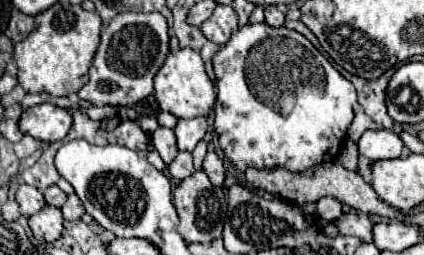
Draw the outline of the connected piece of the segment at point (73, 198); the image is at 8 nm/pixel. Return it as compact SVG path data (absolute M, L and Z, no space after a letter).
M76 193L68 195L66 203L62 205L62 213L64 213L64 219L68 219L68 221L74 221L74 219L82 217L84 205L82 205L82 201L80 201L80 197Z

